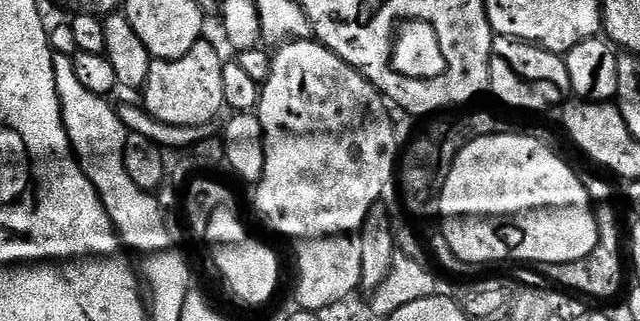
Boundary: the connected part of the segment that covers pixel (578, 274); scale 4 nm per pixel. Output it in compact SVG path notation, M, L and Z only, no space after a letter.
M596 175L583 176L584 188L588 190L594 204L594 210L600 224L598 245L585 259L573 263L554 263L543 268L544 275L556 287L565 287L576 295L585 295L588 299L612 299L624 283L624 263L620 260L620 223L616 220L616 211L607 203L612 195L612 187Z

